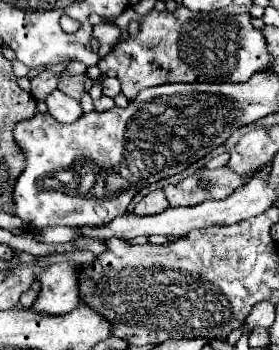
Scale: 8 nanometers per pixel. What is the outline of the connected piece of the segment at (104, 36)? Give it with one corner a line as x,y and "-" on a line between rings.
98,23
94,25
94,39
98,41
98,55
104,57
120,41
120,29
112,23

